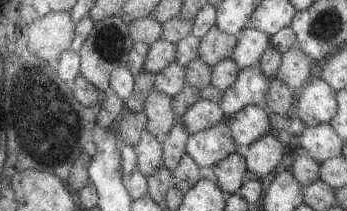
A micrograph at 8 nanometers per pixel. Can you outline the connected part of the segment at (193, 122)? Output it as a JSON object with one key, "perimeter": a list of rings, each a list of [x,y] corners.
{"perimeter":[[[198,99],[192,106],[188,106],[186,111],[177,119],[188,134],[204,130],[216,124],[224,116],[217,102],[208,99]]]}

